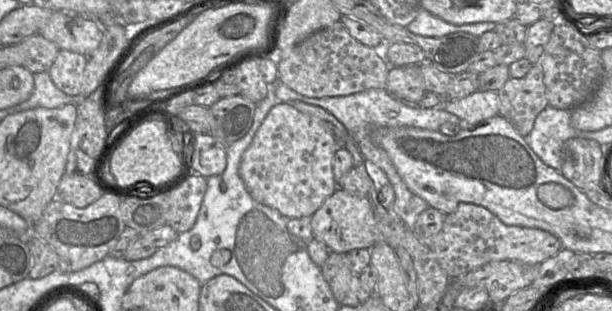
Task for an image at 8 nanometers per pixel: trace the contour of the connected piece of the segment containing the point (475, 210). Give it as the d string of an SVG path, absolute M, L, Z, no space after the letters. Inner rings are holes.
M460 203L454 212L445 216L442 229L434 237L433 246L429 248L452 280L492 261L511 260L539 265L556 255L563 247L556 236L545 230L508 226L483 206Z

